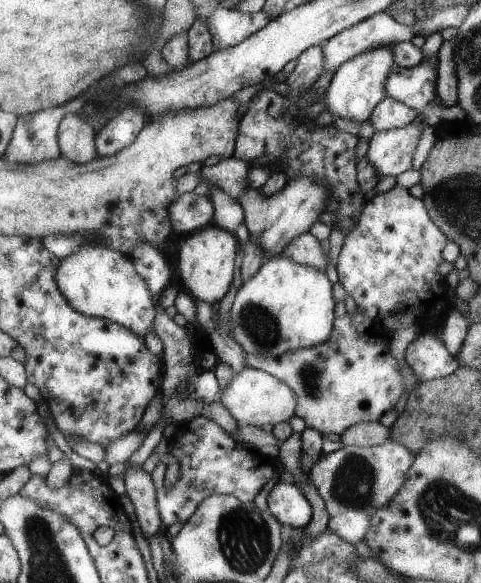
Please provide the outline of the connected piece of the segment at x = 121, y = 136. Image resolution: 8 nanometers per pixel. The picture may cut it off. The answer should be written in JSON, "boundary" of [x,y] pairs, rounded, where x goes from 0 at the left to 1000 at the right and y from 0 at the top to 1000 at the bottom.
{"boundary":[[[277,180],[266,182],[202,226],[200,252],[206,269],[229,269],[272,250],[304,218],[299,194]]]}

